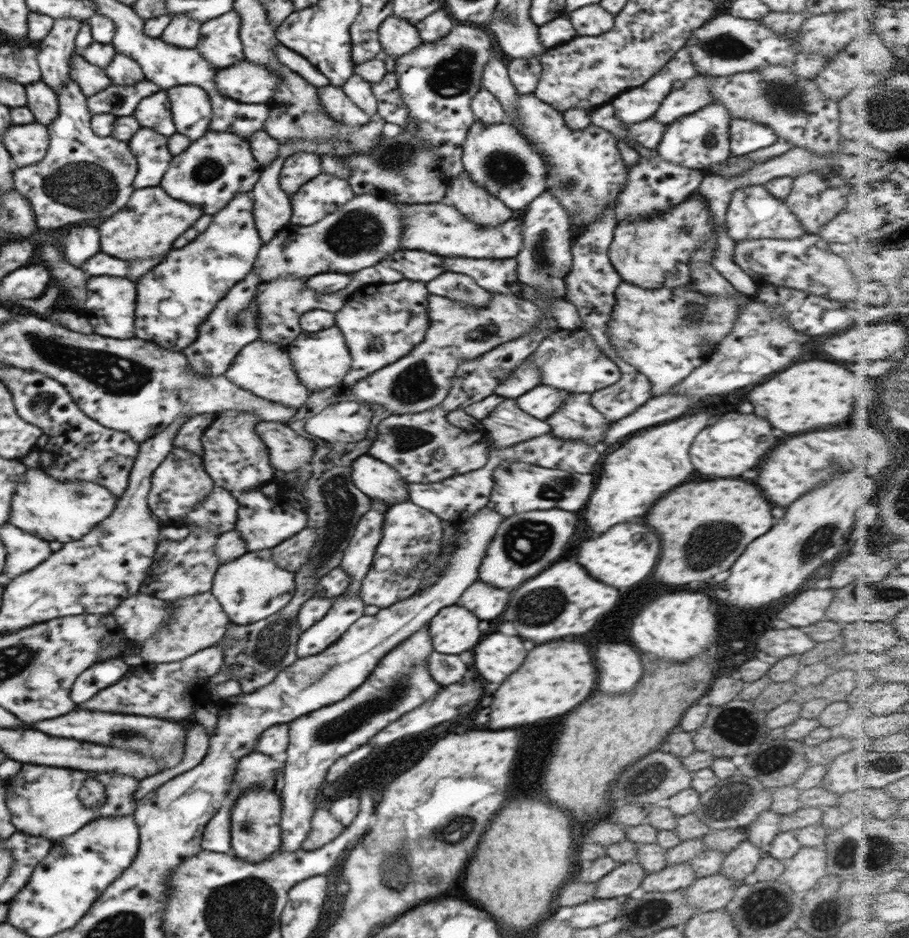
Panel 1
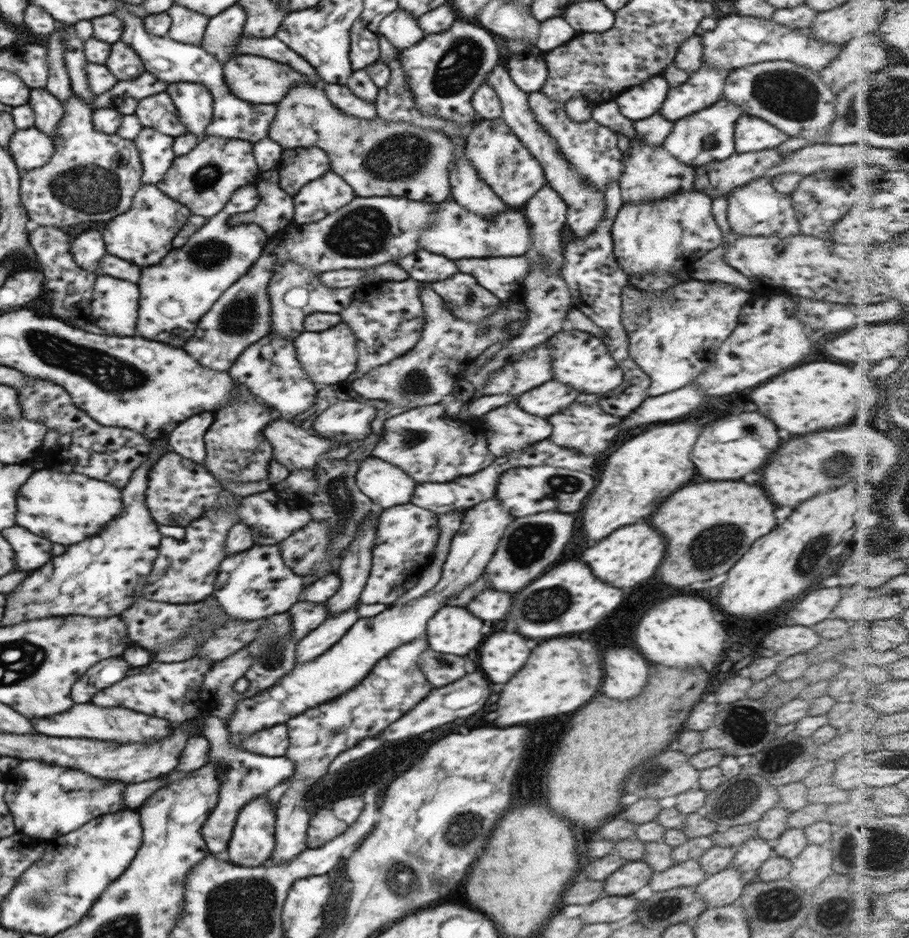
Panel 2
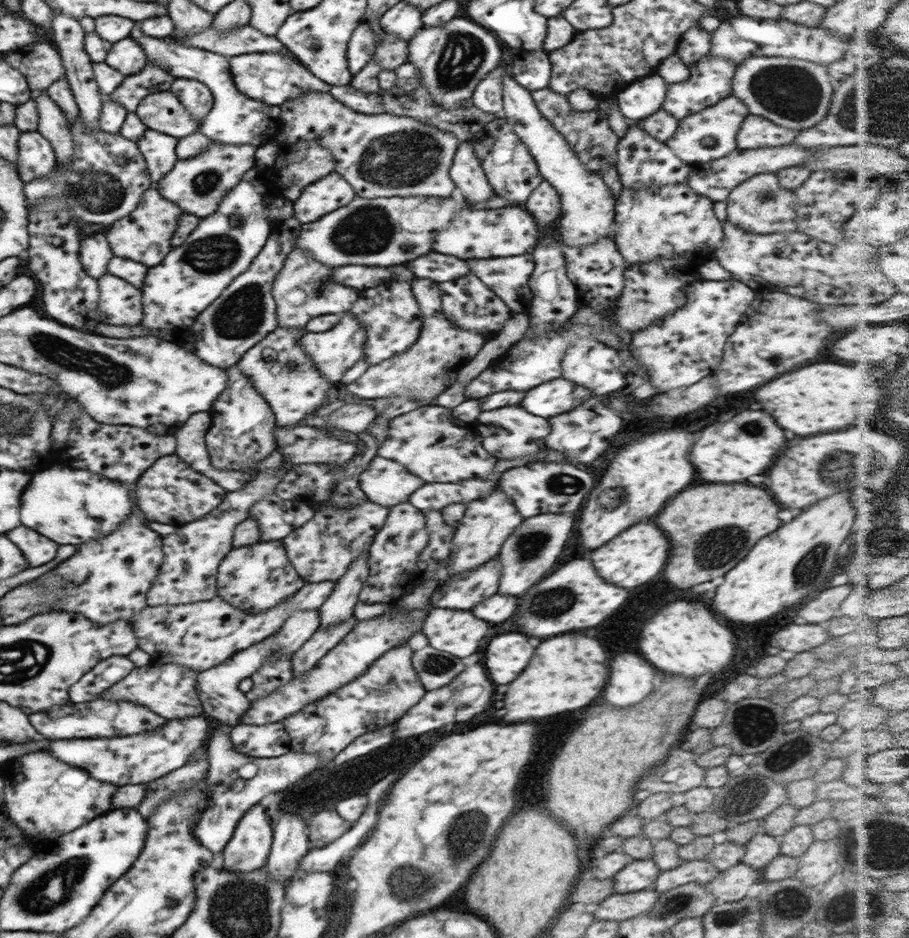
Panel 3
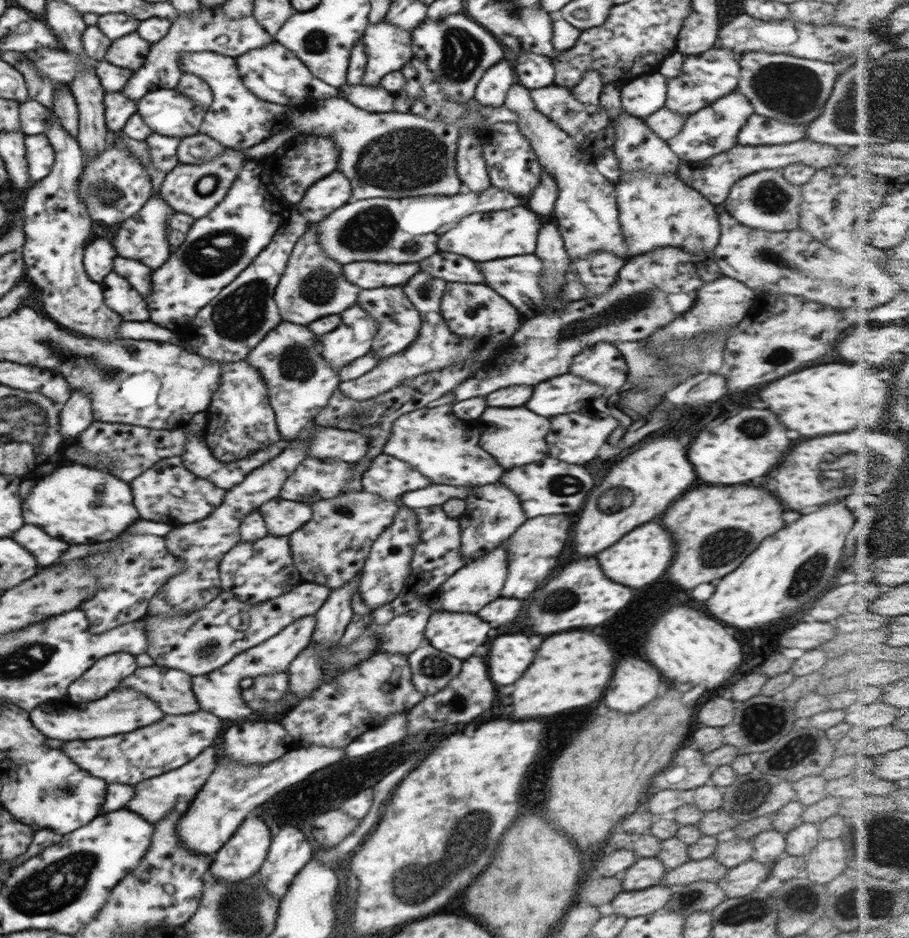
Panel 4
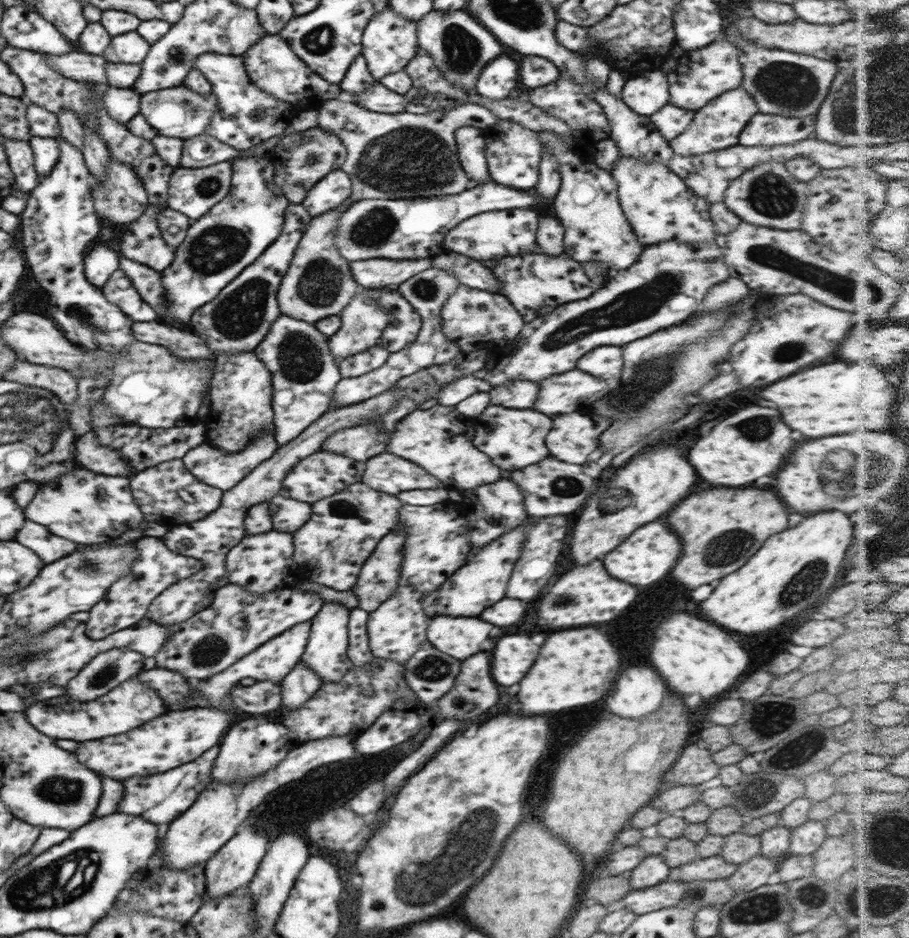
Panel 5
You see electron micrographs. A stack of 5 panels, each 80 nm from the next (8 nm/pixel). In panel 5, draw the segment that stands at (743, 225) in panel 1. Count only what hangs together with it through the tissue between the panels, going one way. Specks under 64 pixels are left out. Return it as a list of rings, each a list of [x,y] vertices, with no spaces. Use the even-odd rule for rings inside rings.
[[[784,162],[757,164],[739,178],[730,181],[723,202],[744,222],[768,228],[801,228],[805,204],[810,194],[809,184],[790,175]]]

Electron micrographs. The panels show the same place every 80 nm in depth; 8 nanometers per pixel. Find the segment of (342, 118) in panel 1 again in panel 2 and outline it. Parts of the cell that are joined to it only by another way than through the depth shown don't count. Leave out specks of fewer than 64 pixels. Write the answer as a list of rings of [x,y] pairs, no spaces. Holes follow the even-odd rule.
[[[325,83],[322,89],[326,93],[328,100],[344,114],[362,120],[377,117],[375,103],[354,96],[346,85]]]

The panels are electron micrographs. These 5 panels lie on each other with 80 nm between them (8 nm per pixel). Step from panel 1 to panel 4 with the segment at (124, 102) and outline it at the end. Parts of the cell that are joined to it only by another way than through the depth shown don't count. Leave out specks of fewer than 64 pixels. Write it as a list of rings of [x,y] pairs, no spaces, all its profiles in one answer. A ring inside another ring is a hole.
[[[201,4],[201,9],[197,14],[185,14],[185,16],[178,17],[173,21],[168,34],[162,40],[152,43],[145,63],[133,72],[128,82],[119,91],[137,103],[149,92],[172,89],[178,84],[184,73],[179,65],[179,56],[182,53],[210,51],[238,58],[245,52],[254,48],[262,48],[271,42],[275,42],[274,38],[256,22],[253,15],[232,20],[225,15],[223,4],[212,6]]]

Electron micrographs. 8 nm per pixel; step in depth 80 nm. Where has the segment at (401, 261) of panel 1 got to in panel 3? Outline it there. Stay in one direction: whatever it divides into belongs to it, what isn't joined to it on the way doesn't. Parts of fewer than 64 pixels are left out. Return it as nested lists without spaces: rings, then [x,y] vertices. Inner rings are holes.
[[[428,252],[416,258],[409,260],[405,265],[410,268],[410,272],[416,278],[427,278],[434,283],[450,282],[460,276],[470,274],[468,266],[464,260],[454,258],[454,256],[444,256],[438,252]]]

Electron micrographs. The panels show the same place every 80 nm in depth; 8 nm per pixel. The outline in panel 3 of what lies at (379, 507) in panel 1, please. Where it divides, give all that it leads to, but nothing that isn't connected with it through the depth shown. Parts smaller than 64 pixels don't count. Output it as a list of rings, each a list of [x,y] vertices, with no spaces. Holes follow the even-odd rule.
[[[367,554],[360,555],[350,562],[345,575],[334,585],[332,594],[318,610],[321,618],[320,629],[327,629],[340,621],[354,616],[355,604],[369,575]]]

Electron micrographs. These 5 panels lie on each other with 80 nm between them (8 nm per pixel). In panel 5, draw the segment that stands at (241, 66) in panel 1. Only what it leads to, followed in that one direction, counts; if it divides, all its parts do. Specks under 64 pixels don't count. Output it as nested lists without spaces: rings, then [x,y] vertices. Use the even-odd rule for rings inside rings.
[[[279,33],[267,34],[242,55],[247,75],[254,86],[257,86],[266,94],[271,94],[278,100],[297,105],[302,111],[317,111],[323,102],[335,99],[341,93],[338,84],[332,84],[324,80],[301,58],[298,58]]]

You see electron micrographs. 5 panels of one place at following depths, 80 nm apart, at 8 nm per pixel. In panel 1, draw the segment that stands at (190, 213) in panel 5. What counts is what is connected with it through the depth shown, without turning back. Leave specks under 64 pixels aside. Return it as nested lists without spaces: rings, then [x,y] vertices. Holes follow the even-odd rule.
[[[209,130],[188,148],[172,157],[170,168],[164,173],[160,188],[172,199],[200,208],[204,215],[214,216],[232,199],[250,193],[260,177],[262,166],[253,157],[248,139],[229,132]]]

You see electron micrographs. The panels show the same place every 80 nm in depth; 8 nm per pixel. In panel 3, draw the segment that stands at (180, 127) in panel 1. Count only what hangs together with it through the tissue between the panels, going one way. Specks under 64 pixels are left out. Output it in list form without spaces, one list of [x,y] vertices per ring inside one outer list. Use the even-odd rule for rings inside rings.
[[[174,79],[169,91],[183,104],[198,125],[213,107],[211,90],[198,80]]]

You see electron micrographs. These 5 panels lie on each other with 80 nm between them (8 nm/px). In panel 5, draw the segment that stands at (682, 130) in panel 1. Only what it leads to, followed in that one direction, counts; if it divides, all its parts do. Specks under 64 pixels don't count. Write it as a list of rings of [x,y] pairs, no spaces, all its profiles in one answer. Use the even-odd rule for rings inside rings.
[[[741,86],[734,88],[717,96],[706,106],[699,108],[688,128],[668,143],[675,154],[681,154],[682,156],[696,156],[697,154],[706,154],[712,150],[738,145],[740,132],[744,130],[748,121],[756,113],[758,113],[758,105],[752,96]]]

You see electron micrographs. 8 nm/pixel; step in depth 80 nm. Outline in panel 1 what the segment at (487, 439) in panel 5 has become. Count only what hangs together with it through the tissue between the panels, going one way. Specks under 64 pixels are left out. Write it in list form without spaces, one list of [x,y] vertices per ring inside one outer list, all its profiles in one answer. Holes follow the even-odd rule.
[[[504,400],[498,404],[492,414],[482,420],[490,432],[490,440],[500,446],[512,446],[536,436],[550,432],[550,426],[544,420],[528,416],[516,406],[516,400]]]

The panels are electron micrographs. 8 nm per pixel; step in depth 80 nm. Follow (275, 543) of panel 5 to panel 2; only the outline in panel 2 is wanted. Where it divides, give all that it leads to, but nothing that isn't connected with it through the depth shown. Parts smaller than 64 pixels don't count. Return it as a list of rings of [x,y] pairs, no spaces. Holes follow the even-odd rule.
[[[254,546],[234,553],[220,563],[213,597],[227,614],[240,620],[258,620],[285,613],[300,600],[303,577],[282,560],[279,546]]]

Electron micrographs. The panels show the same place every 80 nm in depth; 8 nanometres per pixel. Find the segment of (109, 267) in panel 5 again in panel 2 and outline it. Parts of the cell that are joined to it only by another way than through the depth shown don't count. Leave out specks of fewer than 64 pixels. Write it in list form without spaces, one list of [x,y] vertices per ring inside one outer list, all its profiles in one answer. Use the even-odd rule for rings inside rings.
[[[86,229],[74,234],[72,239],[72,259],[84,270],[97,275],[97,266],[102,256],[106,256],[106,243],[95,229]]]

